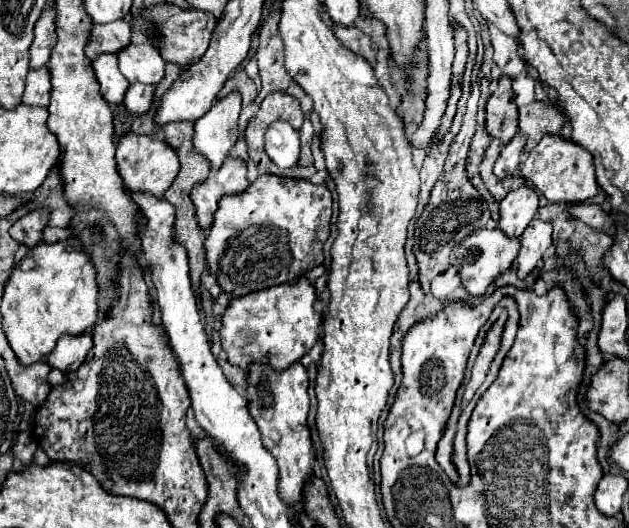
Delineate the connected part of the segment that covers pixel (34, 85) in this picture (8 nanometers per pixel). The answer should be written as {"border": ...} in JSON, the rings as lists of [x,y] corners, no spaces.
{"border":[[[43,66],[41,70],[29,70],[27,86],[23,92],[23,104],[43,106],[43,108],[49,106],[49,90],[51,90],[51,82],[49,82],[47,66]]]}

